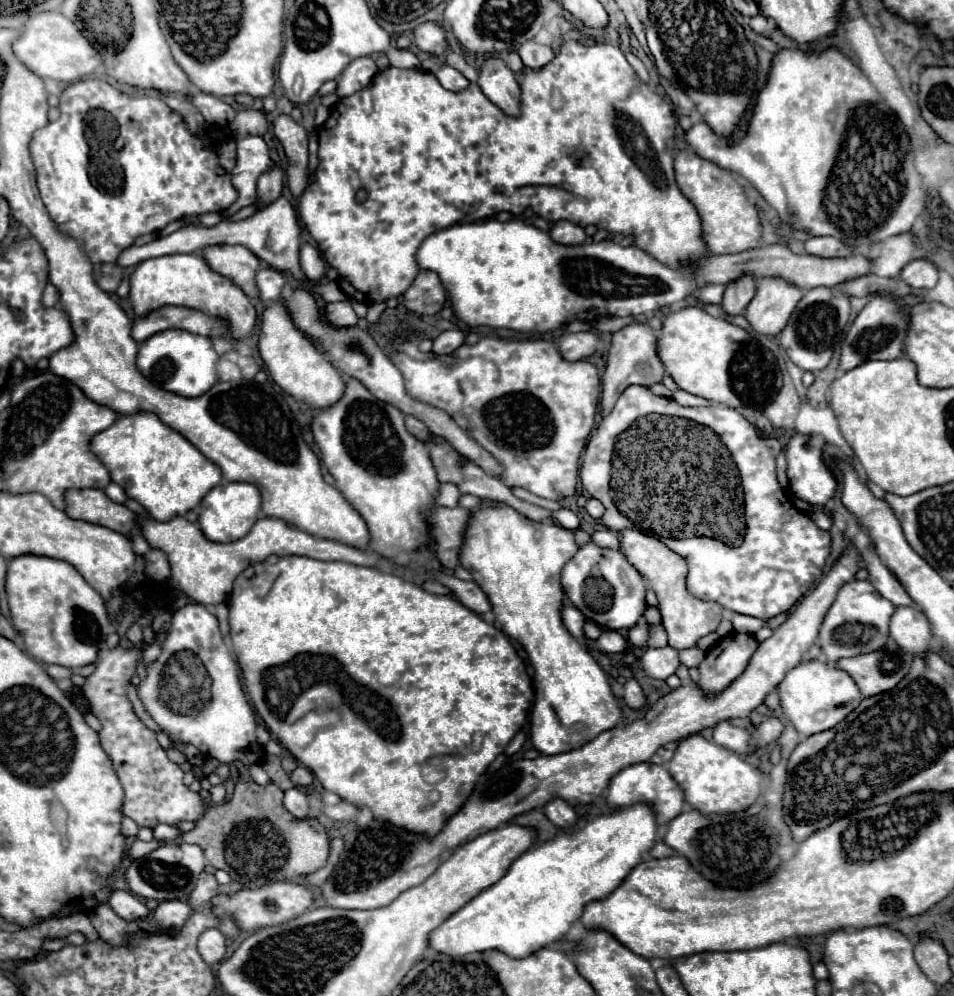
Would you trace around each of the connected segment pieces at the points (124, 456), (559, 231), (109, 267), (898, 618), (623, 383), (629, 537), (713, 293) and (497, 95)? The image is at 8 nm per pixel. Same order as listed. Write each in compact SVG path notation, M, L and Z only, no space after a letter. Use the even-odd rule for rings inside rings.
M156 413L120 415L108 429L92 439L90 449L106 465L112 481L118 483L130 499L136 499L156 521L186 515L222 481L220 467L206 459L184 435L164 425Z
M558 221L550 233L552 233L552 239L560 241L562 245L580 245L586 241L584 229L572 221Z
M116 263L104 264L98 278L99 286L106 292L114 294L122 280L123 269Z
M896 607L890 617L890 637L912 655L924 655L930 647L932 631L924 613L916 607Z
M632 323L612 335L612 345L608 353L608 363L606 371L602 377L602 397L600 397L600 407L602 407L602 417L608 415L620 397L620 393L628 385L646 385L652 387L656 383L662 383L664 377L664 365L656 355L656 335L648 325L642 323Z
M626 529L622 531L620 539L620 551L622 555L638 569L638 573L646 579L648 587L658 597L658 609L662 615L662 625L668 631L668 643L674 649L690 649L696 647L698 639L702 639L708 633L714 633L722 621L722 607L712 601L702 601L698 597L692 597L686 591L686 561L672 553L664 543L658 539L638 531L638 529Z
M708 285L708 289L700 289L700 293L694 293L702 303L720 303L722 301L724 287L722 285Z
M500 57L484 59L476 83L480 85L482 93L504 113L518 115L520 85L516 81L516 75L508 69L508 65Z

